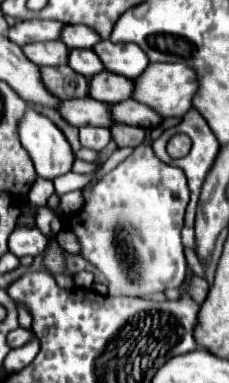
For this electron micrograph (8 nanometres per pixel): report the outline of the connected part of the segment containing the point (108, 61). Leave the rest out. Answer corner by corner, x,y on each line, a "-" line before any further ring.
103,40
93,52
97,52
107,70
131,80
139,78
149,66
149,58
145,58
145,52
137,44
113,44
111,40

